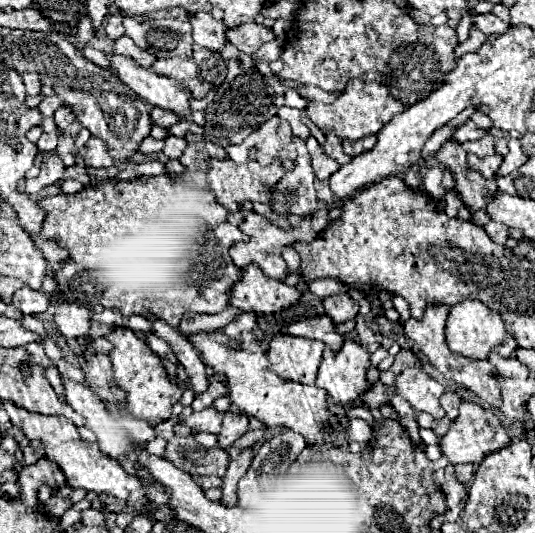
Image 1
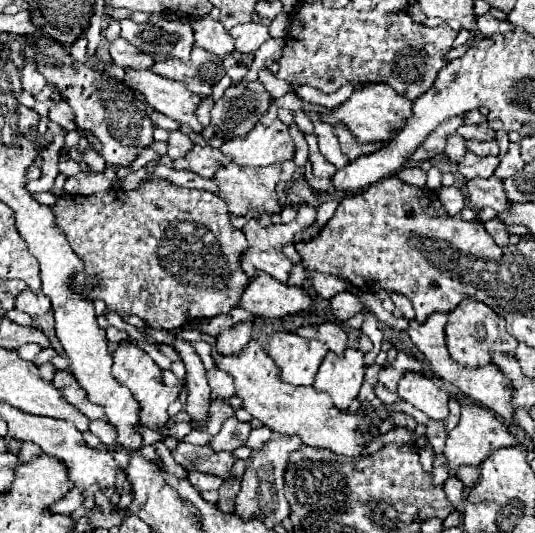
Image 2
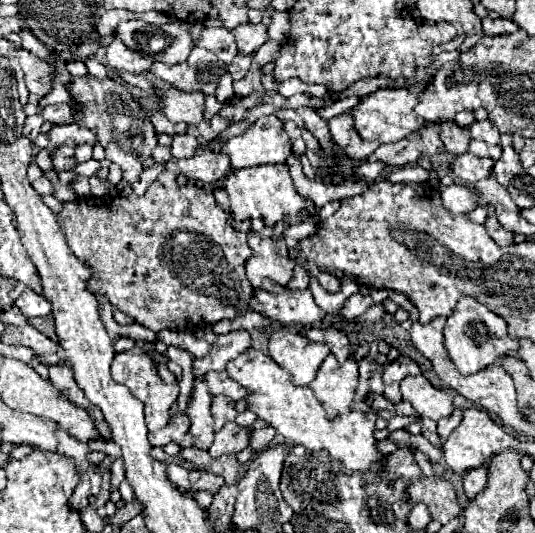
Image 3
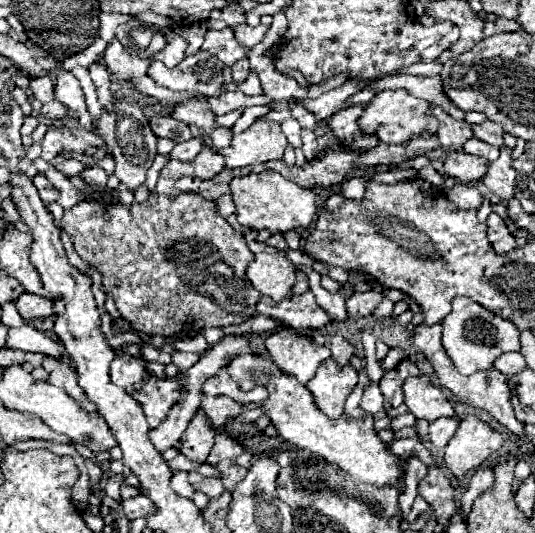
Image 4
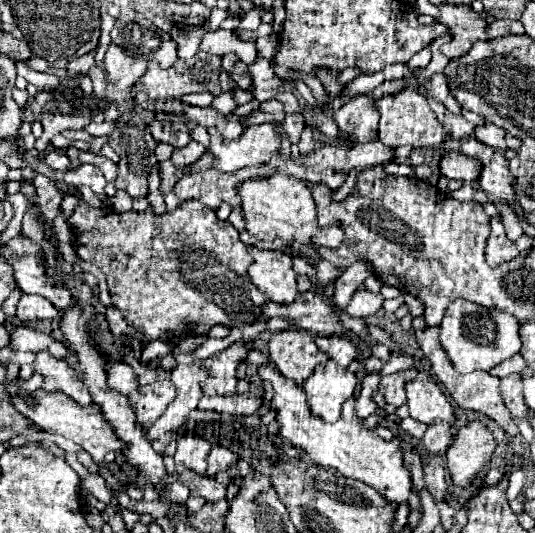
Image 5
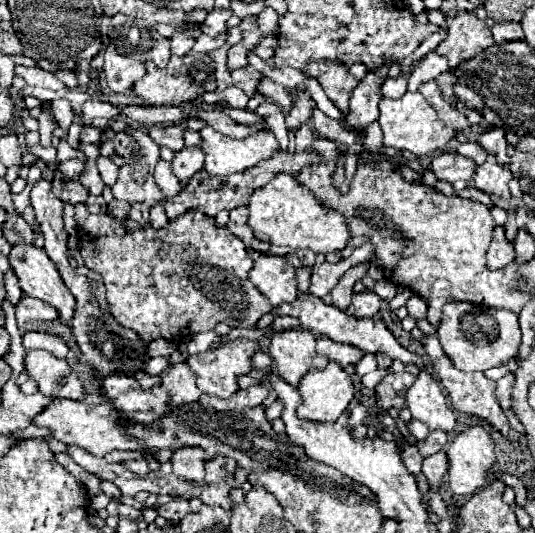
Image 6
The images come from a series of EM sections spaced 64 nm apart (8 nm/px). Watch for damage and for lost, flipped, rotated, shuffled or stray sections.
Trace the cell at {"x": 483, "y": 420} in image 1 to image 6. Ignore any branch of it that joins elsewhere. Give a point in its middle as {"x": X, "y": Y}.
{"x": 471, "y": 456}

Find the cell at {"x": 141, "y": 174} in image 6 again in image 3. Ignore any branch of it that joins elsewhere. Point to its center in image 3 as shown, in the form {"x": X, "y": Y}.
{"x": 106, "y": 107}

